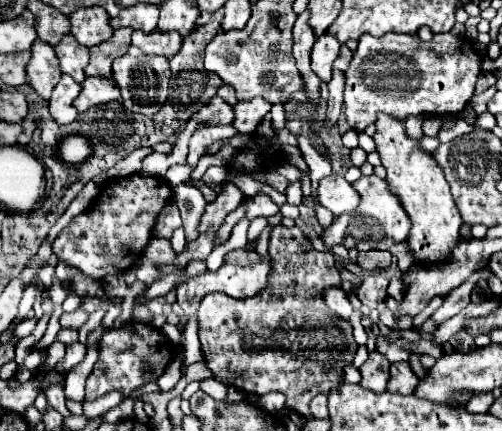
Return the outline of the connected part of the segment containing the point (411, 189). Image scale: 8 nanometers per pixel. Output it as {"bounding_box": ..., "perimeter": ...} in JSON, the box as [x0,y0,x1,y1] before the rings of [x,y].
{"bounding_box":[374,114,462,264],"perimeter":[[[378,114],[376,128],[378,132],[374,134],[374,140],[378,146],[382,166],[388,172],[386,182],[390,186],[390,192],[394,192],[394,196],[398,196],[398,200],[402,202],[402,208],[406,210],[412,224],[406,240],[410,256],[418,264],[438,264],[450,260],[454,246],[460,242],[462,218],[452,200],[442,170],[430,154],[420,152],[418,140],[410,140],[406,136],[404,124],[400,120],[388,114]]]}

